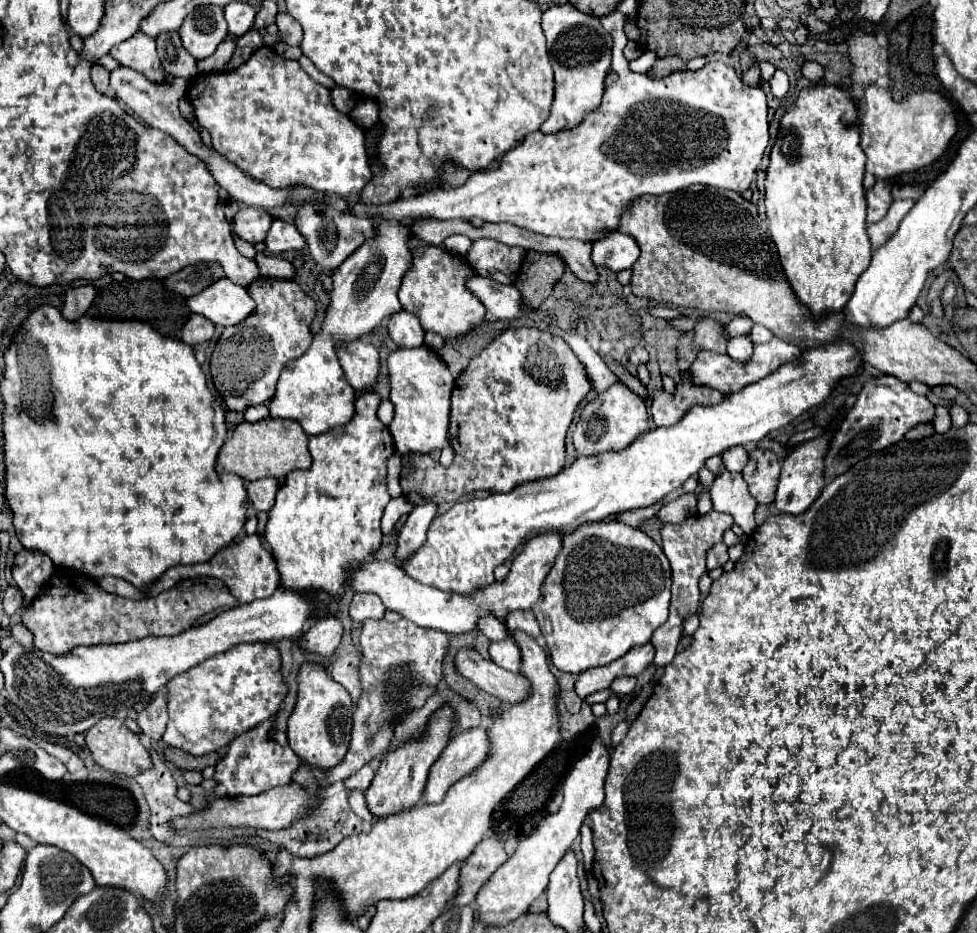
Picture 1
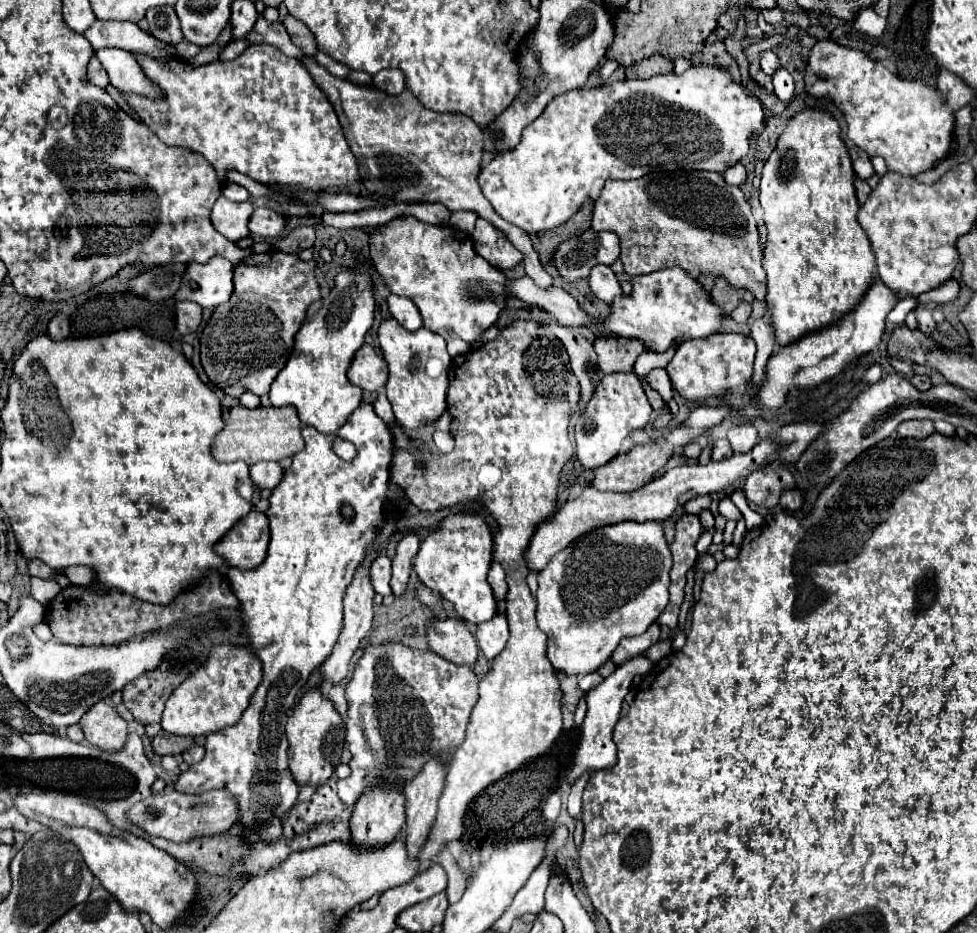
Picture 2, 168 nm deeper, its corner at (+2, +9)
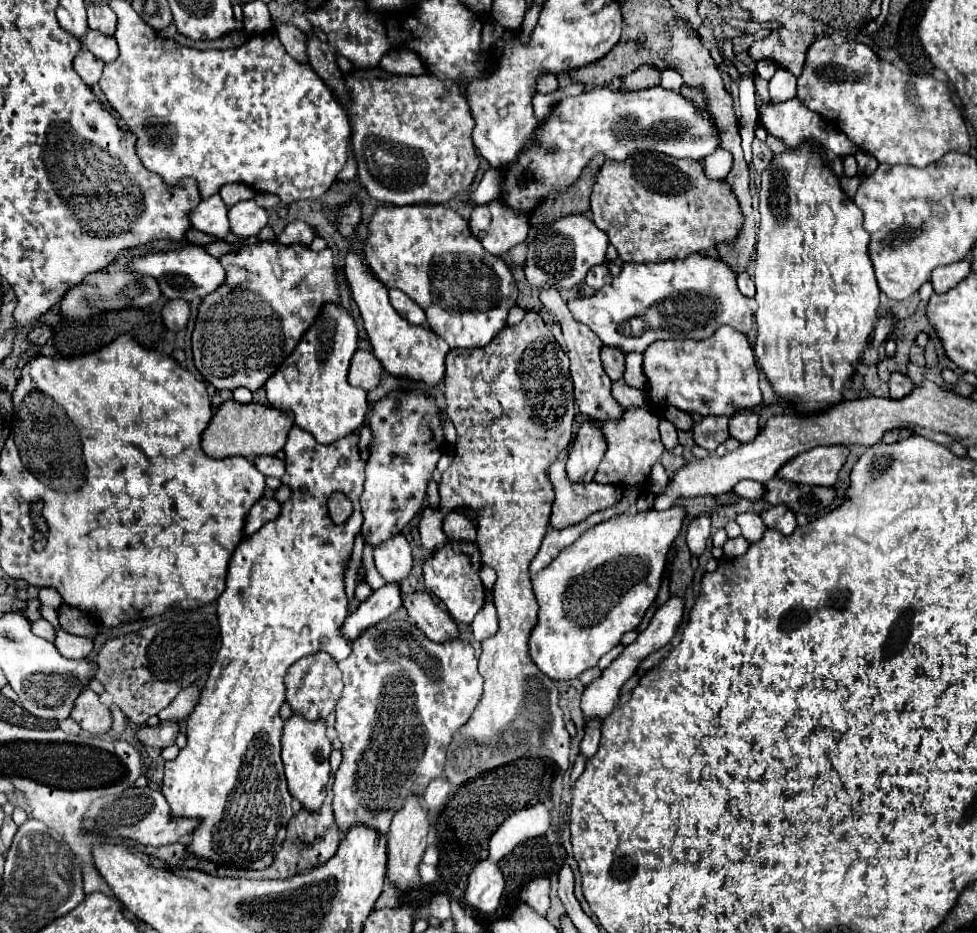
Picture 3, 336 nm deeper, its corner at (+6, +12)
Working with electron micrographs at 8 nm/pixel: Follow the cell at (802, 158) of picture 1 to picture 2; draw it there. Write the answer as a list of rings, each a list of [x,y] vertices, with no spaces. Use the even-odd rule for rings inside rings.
[[[806,109],[802,113],[798,113],[786,127],[786,131],[780,135],[778,145],[774,149],[774,153],[768,157],[768,161],[764,163],[764,171],[762,171],[762,181],[760,181],[760,205],[764,211],[764,223],[768,227],[768,241],[766,241],[766,249],[764,249],[764,259],[762,265],[766,269],[766,305],[768,305],[768,315],[770,315],[770,323],[774,327],[774,335],[776,335],[776,343],[780,347],[790,345],[798,339],[802,339],[808,333],[820,331],[822,327],[832,325],[834,321],[840,321],[846,313],[850,313],[860,299],[866,295],[866,291],[870,289],[870,283],[874,283],[876,277],[876,261],[874,261],[874,251],[872,245],[864,233],[864,229],[860,227],[856,215],[858,215],[858,199],[856,199],[856,191],[854,191],[854,169],[852,169],[852,159],[848,155],[848,149],[844,145],[844,141],[840,139],[840,127],[838,121],[832,119],[830,113],[826,111],[814,111],[814,109]]]

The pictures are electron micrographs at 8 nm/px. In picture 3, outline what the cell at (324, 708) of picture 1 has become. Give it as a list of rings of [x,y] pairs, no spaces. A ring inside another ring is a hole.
[[[292,714],[286,720],[282,734],[282,762],[286,770],[288,790],[308,810],[318,810],[318,806],[322,806],[324,802],[324,788],[330,776],[330,752],[332,742],[326,736],[326,722],[322,718],[308,722],[304,716]]]

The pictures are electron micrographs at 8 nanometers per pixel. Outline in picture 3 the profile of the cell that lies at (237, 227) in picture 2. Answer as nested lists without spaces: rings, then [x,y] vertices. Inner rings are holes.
[[[214,194],[206,200],[202,200],[192,212],[190,212],[192,226],[200,232],[206,232],[216,238],[224,238],[230,234],[230,220],[228,220],[228,206],[220,198],[220,194]]]

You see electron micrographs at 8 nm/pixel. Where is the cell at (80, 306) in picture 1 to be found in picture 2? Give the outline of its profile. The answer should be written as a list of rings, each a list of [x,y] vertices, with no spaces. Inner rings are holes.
[[[56,315],[52,317],[52,321],[48,323],[48,335],[54,341],[62,341],[66,339],[70,333],[70,325],[68,325],[68,317],[66,315]]]

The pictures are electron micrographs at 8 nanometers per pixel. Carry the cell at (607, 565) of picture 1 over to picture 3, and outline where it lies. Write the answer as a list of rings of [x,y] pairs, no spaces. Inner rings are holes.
[[[672,506],[664,512],[636,512],[620,514],[586,530],[570,548],[564,548],[534,580],[534,594],[538,600],[538,624],[530,636],[530,656],[534,664],[552,680],[572,680],[584,670],[594,668],[598,660],[620,644],[624,632],[636,630],[646,610],[656,600],[660,580],[666,568],[666,558],[674,538],[680,532],[684,510]]]

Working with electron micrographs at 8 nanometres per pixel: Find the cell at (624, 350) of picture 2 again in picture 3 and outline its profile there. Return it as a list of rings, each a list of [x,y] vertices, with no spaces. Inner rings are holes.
[[[602,346],[600,356],[602,356],[604,372],[610,376],[610,380],[620,380],[624,374],[626,352],[622,352],[618,346]]]

